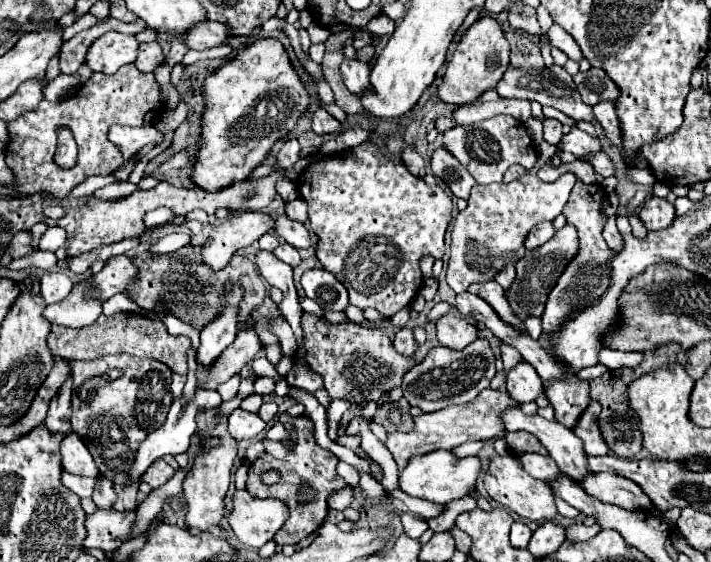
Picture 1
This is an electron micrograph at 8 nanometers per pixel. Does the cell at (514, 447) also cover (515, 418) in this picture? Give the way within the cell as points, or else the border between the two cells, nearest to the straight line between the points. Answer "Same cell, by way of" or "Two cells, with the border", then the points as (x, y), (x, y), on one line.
Two cells, with the border (506, 432), (523, 430), (535, 435), (545, 446), (548, 454)

